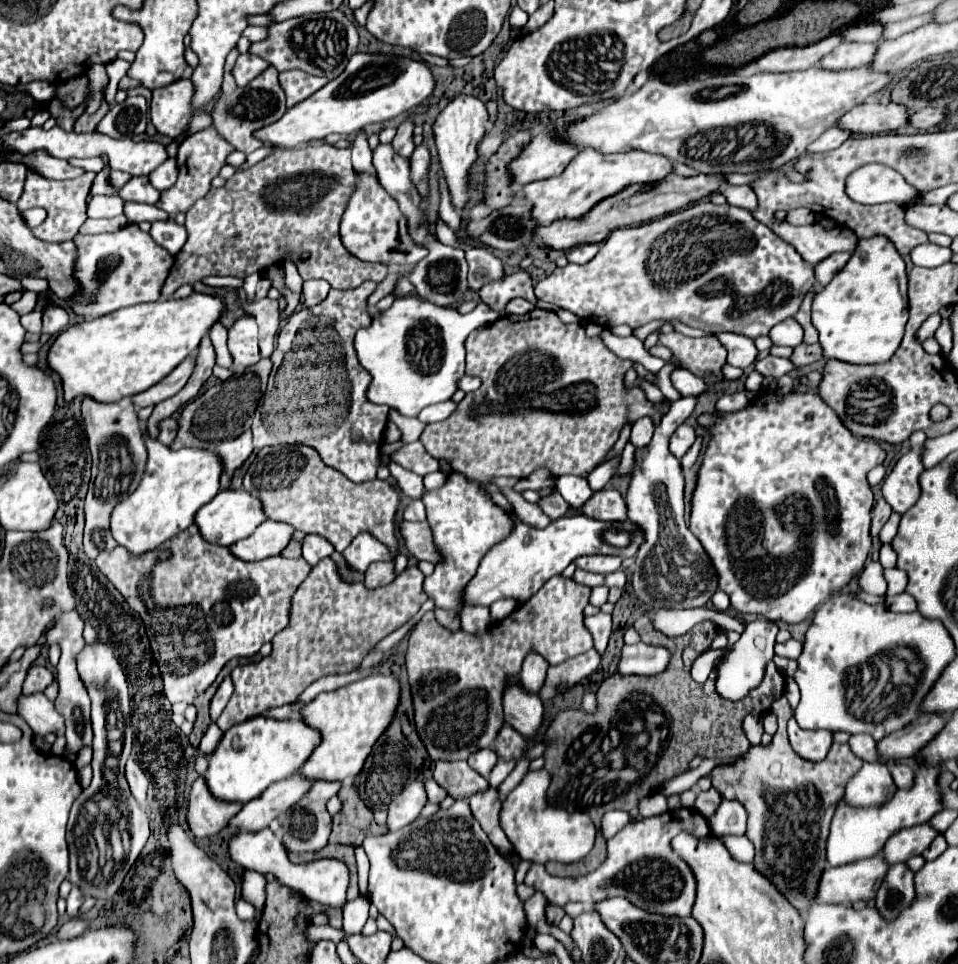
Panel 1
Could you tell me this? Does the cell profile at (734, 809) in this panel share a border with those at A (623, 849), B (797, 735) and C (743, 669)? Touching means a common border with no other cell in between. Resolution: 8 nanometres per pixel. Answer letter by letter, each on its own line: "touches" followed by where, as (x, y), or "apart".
A: touches (708, 825)
B: apart
C: apart

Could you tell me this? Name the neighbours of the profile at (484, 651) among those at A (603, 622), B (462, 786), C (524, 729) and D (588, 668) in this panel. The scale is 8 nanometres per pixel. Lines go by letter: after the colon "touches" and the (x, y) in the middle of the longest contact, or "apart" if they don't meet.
A: touches (588, 631)
B: touches (450, 760)
C: touches (502, 698)
D: touches (571, 657)

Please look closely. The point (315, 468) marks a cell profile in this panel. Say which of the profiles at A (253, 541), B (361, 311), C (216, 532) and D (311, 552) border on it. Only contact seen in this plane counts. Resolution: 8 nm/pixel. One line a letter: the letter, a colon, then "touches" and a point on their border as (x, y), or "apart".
A: touches (282, 521)
B: touches (321, 460)
C: touches (257, 498)
D: touches (323, 538)

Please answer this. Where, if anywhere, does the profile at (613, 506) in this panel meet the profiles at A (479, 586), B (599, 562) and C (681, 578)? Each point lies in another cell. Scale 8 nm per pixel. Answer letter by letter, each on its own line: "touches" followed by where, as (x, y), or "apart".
A: touches (601, 519)
B: apart
C: touches (627, 508)

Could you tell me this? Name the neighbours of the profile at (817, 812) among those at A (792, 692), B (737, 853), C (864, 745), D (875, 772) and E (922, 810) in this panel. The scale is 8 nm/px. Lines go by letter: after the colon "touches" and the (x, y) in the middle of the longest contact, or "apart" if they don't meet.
A: touches (788, 701)
B: touches (753, 846)
C: touches (854, 753)
D: touches (849, 779)
E: touches (828, 832)

